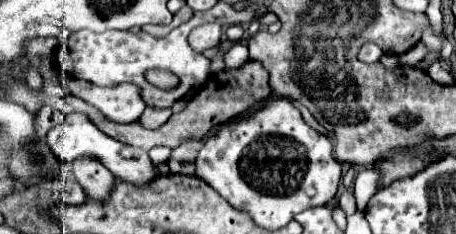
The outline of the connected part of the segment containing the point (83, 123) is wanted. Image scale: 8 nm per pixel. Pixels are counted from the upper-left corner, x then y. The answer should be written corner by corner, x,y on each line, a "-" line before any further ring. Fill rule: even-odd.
71,113
71,115
67,115
61,125
53,127
47,133
45,143
67,165
71,165
79,157
93,157
93,159
101,161
113,173
113,177
117,177
117,179
121,179
125,183
131,183
135,187
149,185
151,181
155,181
159,177
153,161
147,155
147,151
131,147
131,145
121,145
121,141
113,141
111,137
105,137
105,133
101,133
83,113

